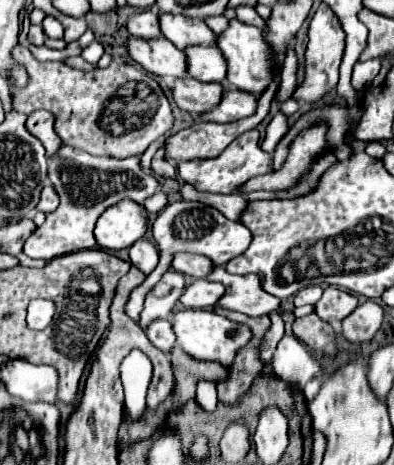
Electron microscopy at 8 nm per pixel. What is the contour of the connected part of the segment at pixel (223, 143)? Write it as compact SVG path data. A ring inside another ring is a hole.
M279 77L269 85L269 89L265 89L265 93L261 95L259 99L259 105L257 105L257 113L251 115L249 119L239 119L237 123L225 123L225 125L191 125L175 135L169 135L165 139L165 145L163 145L163 157L167 161L189 161L189 159L205 159L205 157L217 157L235 137L239 137L241 133L245 133L247 129L253 129L257 123L263 121L263 117L269 113L269 105L275 97L275 91L277 91L277 85L279 85Z

